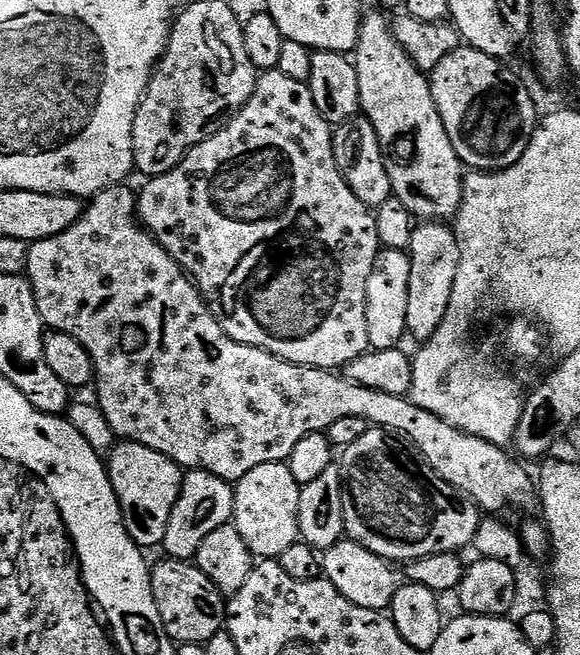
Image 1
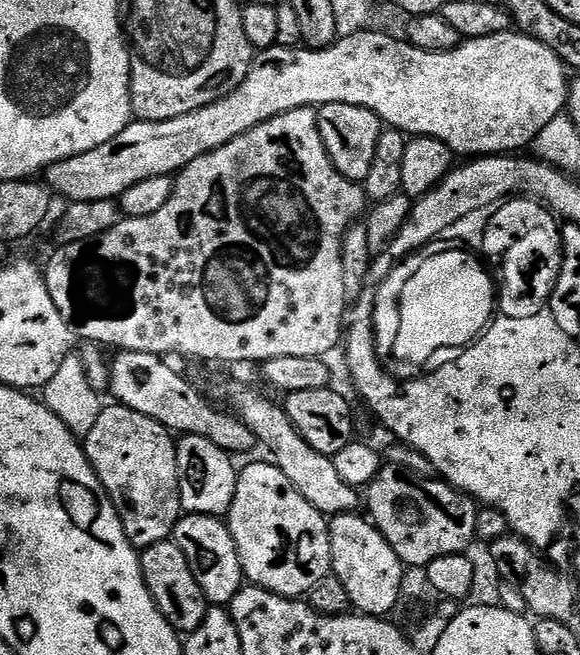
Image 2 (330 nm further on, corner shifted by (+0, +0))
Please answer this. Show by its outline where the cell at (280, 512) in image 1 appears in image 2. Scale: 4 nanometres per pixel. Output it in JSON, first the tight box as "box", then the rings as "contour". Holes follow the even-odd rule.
{"box":[226,462,331,598],"contour":[[[275,462],[248,464],[239,469],[234,502],[227,510],[226,523],[238,550],[245,581],[249,585],[265,588],[279,596],[304,598],[314,590],[314,586],[318,586],[318,582],[325,580],[331,573],[329,521],[294,488]]]}

